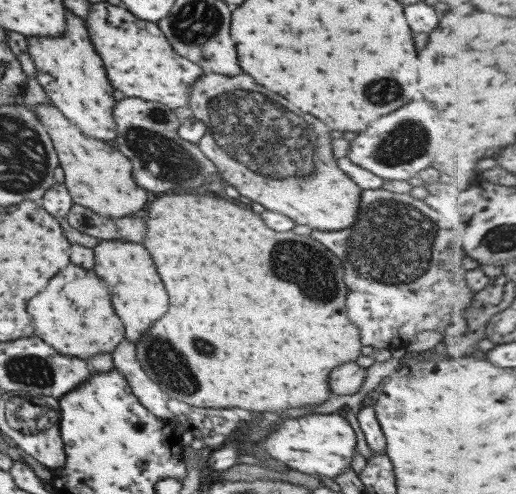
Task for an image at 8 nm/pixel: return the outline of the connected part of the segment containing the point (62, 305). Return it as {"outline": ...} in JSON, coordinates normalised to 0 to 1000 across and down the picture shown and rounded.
{"outline":[[[147,536],[120,545],[81,593],[54,609],[54,634],[70,654],[70,678],[120,719],[167,727],[186,715],[213,715],[240,686],[240,658],[213,613],[213,579],[180,545]]]}

